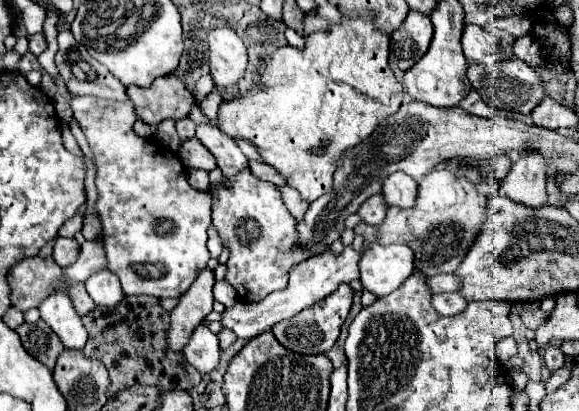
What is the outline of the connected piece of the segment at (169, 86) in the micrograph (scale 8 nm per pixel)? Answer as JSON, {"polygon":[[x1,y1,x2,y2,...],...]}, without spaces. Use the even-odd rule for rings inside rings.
{"polygon":[[172,74,154,80,148,88,126,86,126,94,134,102,136,116,150,126,158,126,168,118,186,118,190,106,196,102,184,82]]}

